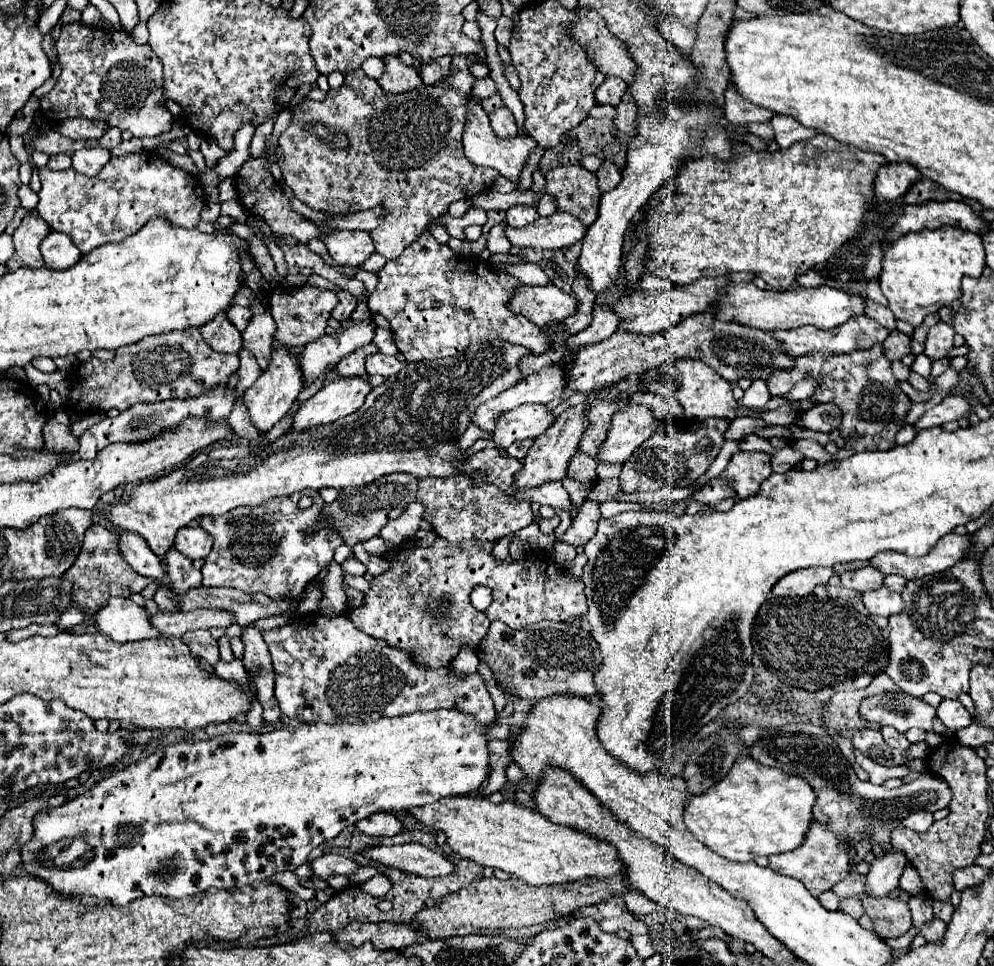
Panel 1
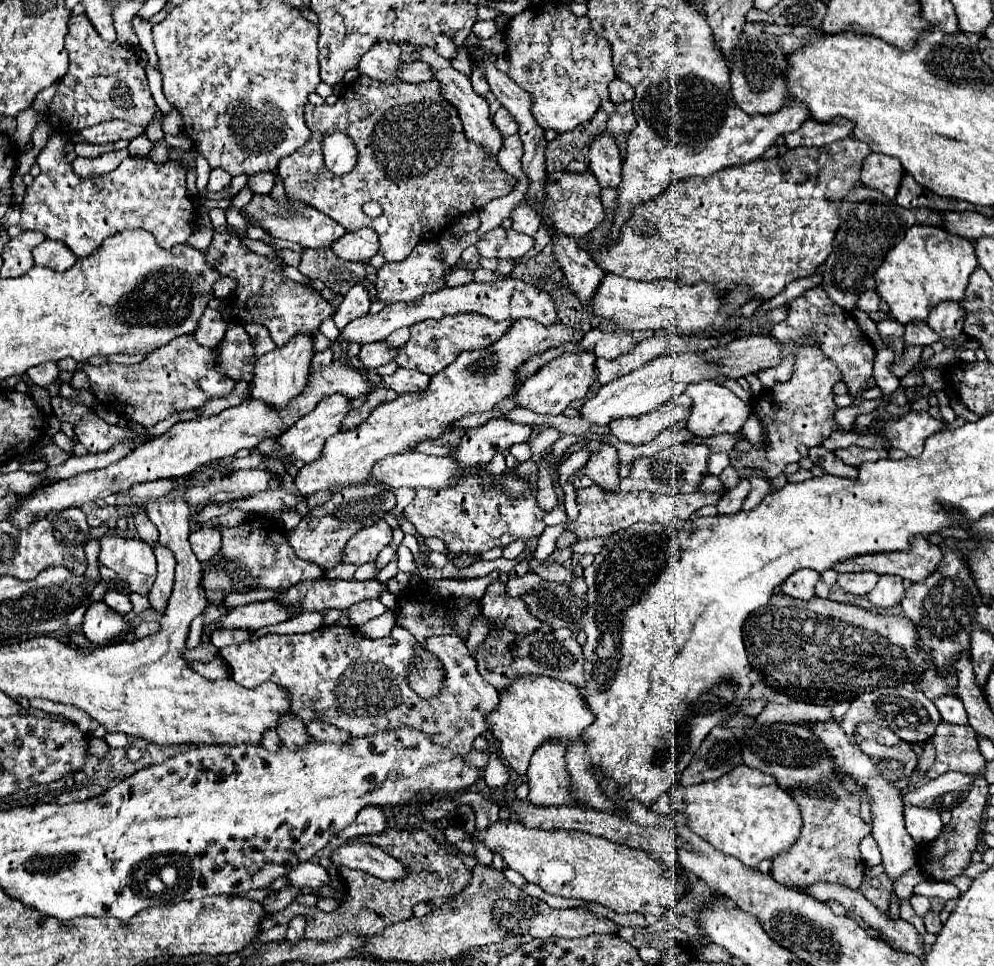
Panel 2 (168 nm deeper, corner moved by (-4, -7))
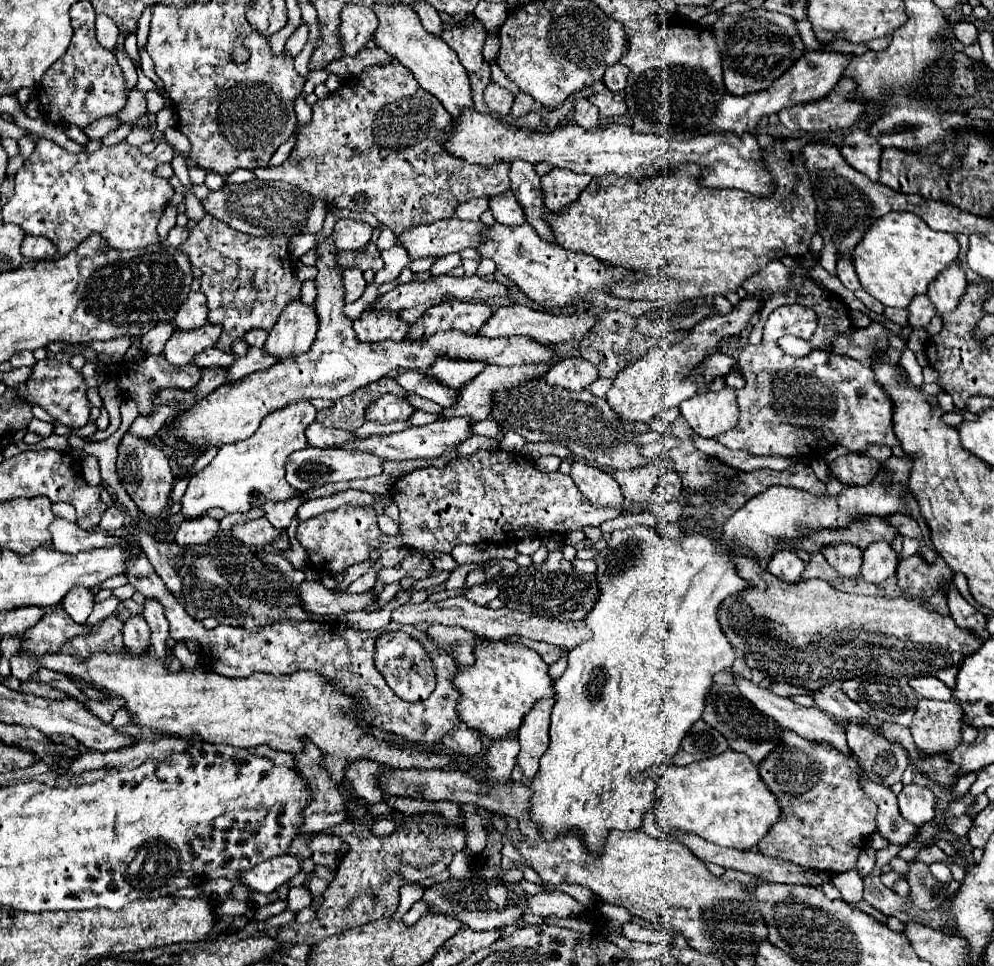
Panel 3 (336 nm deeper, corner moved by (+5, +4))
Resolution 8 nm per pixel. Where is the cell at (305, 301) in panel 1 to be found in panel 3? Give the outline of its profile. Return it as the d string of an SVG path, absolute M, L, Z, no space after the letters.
M206 215L188 235L188 239L178 247L178 251L184 251L188 255L192 267L198 267L202 271L202 293L208 297L208 321L222 327L222 335L216 341L216 349L230 353L232 343L242 339L252 329L264 329L270 331L280 317L282 309L288 301L300 297L302 283L292 273L292 259L288 253L288 235L278 237L250 237L244 235L224 223L220 223L216 217Z

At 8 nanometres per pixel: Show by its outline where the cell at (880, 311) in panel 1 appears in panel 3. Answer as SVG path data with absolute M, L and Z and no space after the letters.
M836 259L836 273L838 273L838 279L842 281L842 285L848 289L848 291L856 291L860 289L860 281L858 281L858 275L852 267L852 259Z

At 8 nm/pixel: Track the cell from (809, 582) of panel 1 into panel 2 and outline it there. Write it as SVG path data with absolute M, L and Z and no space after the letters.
M799 570L781 584L781 592L799 600L811 600L815 596L815 584L821 574L815 570Z

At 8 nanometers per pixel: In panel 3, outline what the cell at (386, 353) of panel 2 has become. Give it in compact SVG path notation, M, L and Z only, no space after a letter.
M366 309L356 321L354 331L360 341L378 343L378 341L402 341L408 335L410 323L400 319L400 311L396 315L388 315L388 311L380 311L380 315L372 315L372 309Z

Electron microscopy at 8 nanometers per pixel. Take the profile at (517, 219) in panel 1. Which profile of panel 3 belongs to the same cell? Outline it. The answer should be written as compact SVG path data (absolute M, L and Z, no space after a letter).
M504 191L490 199L490 211L494 213L494 219L502 225L522 225L526 221L522 207L514 199L512 191Z

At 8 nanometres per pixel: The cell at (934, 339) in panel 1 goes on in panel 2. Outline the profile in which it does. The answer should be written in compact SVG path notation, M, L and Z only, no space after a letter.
M941 302L931 310L927 324L939 334L939 340L953 340L963 334L963 316L965 310L961 310L959 304Z

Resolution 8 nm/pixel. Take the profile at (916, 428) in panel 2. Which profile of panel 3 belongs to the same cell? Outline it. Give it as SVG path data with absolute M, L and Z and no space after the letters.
M782 305L774 309L764 327L764 341L760 345L746 345L738 357L746 385L736 389L740 405L738 425L716 437L728 449L742 449L750 455L780 455L780 457L808 457L818 459L836 445L850 449L852 453L866 451L868 445L886 445L896 447L896 435L892 431L892 401L872 377L872 371L850 357L834 355L828 351L810 351L806 357L790 357L778 345L776 339L786 333L812 335L816 327L814 311L808 311L804 305Z

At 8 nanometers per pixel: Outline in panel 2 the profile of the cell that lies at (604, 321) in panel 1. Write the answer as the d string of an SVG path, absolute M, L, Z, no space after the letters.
M581 350L581 354L561 354L557 362L545 366L545 370L539 370L533 374L533 378L527 378L523 386L517 390L517 408L527 408L539 414L563 414L563 410L579 398L585 398L591 384L595 382L595 354L589 354L589 350Z

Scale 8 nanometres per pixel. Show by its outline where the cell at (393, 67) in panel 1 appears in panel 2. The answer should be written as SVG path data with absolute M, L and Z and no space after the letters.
M381 40L361 58L359 72L369 78L377 78L379 82L393 84L399 82L395 72L401 68L401 64L401 48Z

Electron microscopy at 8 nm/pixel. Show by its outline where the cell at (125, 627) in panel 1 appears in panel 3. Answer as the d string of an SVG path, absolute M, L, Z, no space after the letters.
M74 587L68 591L68 595L62 599L62 609L72 617L76 623L84 623L94 607L94 595L90 589Z

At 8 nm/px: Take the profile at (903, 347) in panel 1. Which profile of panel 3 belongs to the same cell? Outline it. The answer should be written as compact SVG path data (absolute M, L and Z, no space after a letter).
M926 295L912 299L908 311L910 311L910 325L912 327L926 327L930 323L930 319L936 315L936 309L932 307L932 301Z

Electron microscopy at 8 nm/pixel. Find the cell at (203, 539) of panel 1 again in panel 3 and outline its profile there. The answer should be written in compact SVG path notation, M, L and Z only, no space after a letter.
M204 515L194 521L186 521L178 527L174 541L178 545L198 545L198 543L208 543L216 533L218 533L218 519Z

